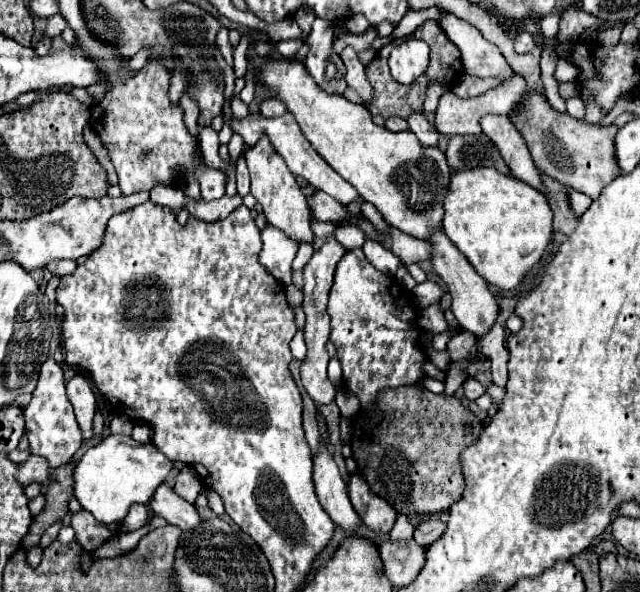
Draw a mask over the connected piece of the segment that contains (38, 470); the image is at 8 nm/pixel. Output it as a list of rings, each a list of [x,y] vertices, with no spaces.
[[[33,455],[29,461],[21,463],[19,467],[19,483],[27,485],[27,483],[43,483],[51,473],[51,465],[47,463],[47,459],[39,457],[39,455]]]

